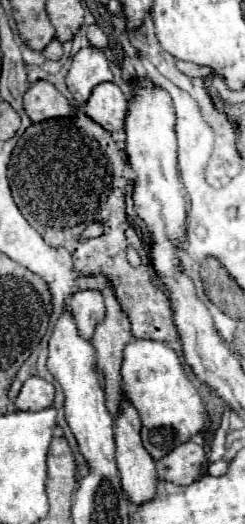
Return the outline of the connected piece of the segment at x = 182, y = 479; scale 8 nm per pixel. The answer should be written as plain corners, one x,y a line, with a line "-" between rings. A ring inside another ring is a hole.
182,442
178,448
170,450
162,460
156,462
156,472
160,480
170,480
172,484
186,486
198,480
202,464
206,460
204,448
196,442

